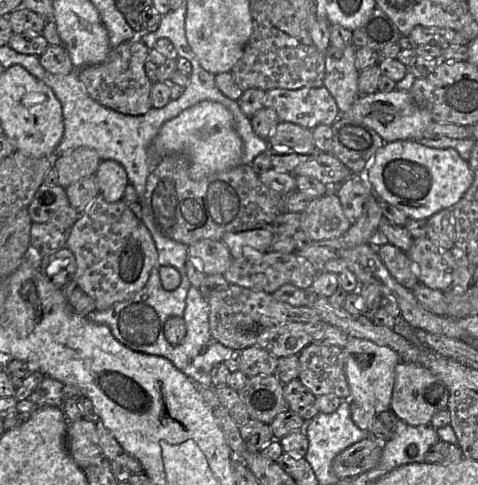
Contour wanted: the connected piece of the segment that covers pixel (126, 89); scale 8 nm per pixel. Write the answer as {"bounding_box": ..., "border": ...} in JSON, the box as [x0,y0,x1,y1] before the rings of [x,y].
{"bounding_box":[78,36,153,115],"border":[[[137,36],[136,38],[125,41],[113,48],[104,62],[78,69],[78,76],[85,85],[90,97],[99,104],[122,114],[141,115],[152,107],[150,92],[153,82],[148,78],[144,67],[148,55],[148,45],[140,36]]]}

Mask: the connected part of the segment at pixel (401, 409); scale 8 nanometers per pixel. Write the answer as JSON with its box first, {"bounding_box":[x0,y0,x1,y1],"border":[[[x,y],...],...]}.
{"bounding_box":[390,363,448,426],"border":[[[399,363],[395,368],[395,383],[393,387],[390,410],[401,420],[411,426],[429,425],[433,415],[440,410],[447,409],[448,390],[445,386],[445,392],[437,403],[430,403],[426,400],[427,390],[433,384],[443,384],[435,375],[433,375],[427,368],[416,363]]]}

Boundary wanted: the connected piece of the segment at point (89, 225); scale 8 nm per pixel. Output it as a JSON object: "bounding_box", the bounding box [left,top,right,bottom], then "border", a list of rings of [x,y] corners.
{"bounding_box":[66,195,158,311],"border":[[[100,195],[89,204],[67,232],[66,247],[75,256],[77,264],[71,281],[93,299],[96,311],[104,311],[140,291],[146,285],[158,259],[155,242],[142,220],[135,216],[122,199],[110,203]]]}

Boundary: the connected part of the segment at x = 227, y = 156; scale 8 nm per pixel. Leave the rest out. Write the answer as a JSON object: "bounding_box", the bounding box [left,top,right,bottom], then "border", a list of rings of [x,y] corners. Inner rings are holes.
{"bounding_box":[149,100,242,181],"border":[[[204,100],[166,121],[150,145],[149,155],[161,160],[172,153],[185,154],[190,160],[188,175],[197,181],[240,165],[242,150],[242,140],[234,129],[231,112],[218,102]]]}

